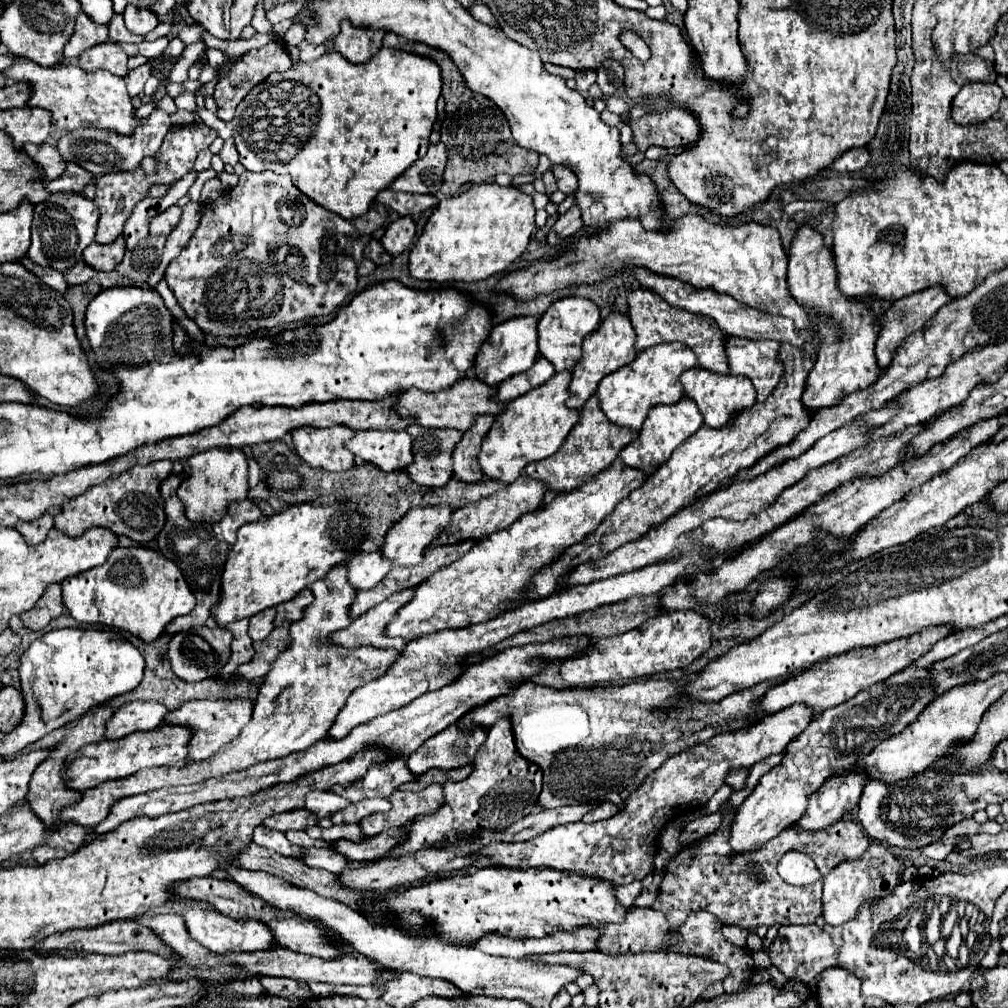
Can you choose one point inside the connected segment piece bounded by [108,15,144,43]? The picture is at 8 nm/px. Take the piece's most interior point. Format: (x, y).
(118, 33)

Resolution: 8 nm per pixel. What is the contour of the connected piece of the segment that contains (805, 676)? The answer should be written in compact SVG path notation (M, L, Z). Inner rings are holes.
M942 625L942 627L926 627L906 639L894 639L890 643L882 643L882 645L874 645L874 647L860 647L854 651L846 651L846 655L836 655L824 663L816 663L812 669L804 671L802 675L772 687L762 703L758 705L758 715L762 713L776 713L784 707L790 707L792 703L808 703L812 707L812 711L818 715L822 711L826 711L828 707L836 707L838 703L844 703L846 699L852 699L858 691L888 679L890 675L906 669L908 665L912 665L918 657L922 657L924 653L928 653L940 639L948 637L954 631L954 627L950 625Z

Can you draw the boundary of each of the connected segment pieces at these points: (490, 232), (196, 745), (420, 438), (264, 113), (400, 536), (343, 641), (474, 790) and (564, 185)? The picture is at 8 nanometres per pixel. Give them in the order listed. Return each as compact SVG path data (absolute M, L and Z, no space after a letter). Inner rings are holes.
M480 183L474 185L470 191L444 199L438 203L434 213L430 215L424 233L420 235L418 243L410 251L410 277L420 281L482 281L494 273L502 273L514 259L518 259L530 241L530 235L536 229L534 223L536 209L532 205L532 197L524 195L516 187L500 187L496 183Z
M186 701L176 711L170 711L166 717L168 725L186 725L192 729L190 751L186 761L200 763L214 755L222 745L238 737L238 731L250 721L252 705L248 701Z
M410 425L406 429L414 439L414 463L406 469L410 479L424 487L444 487L452 471L452 451L462 439L458 429L426 429Z
M382 47L378 51L378 55L374 55L368 63L362 63L362 65L352 65L350 61L346 61L338 51L332 51L332 53L326 53L322 55L320 59L316 61L310 61L310 63L294 63L288 71L284 73L270 73L262 83L258 83L248 95L246 99L242 99L236 107L236 115L232 121L222 121L218 119L216 115L212 115L212 111L208 111L206 107L196 107L196 115L202 119L202 123L206 123L208 127L216 129L218 135L222 139L228 139L228 137L234 137L236 141L236 149L240 153L240 163L248 169L248 171L254 171L254 173L260 173L260 171L274 171L278 175L290 175L294 185L306 195L310 197L314 203L322 205L324 209L340 215L342 219L354 219L354 217L360 217L364 215L378 191L386 189L398 175L402 175L416 159L424 157L426 151L428 151L428 137L432 133L432 125L436 121L436 101L440 97L440 87L442 87L442 79L440 79L440 67L432 61L432 59L426 59L426 57L420 57L420 55L414 55L414 53L406 53L406 51L400 51L400 49L388 49L388 47Z
M432 505L432 507L412 507L386 535L382 545L382 553L386 559L394 561L396 565L420 565L424 559L426 547L442 533L442 529L450 523L452 509L448 505Z
M406 589L406 591L400 591L398 595L392 595L390 599L386 599L386 603L380 603L378 607L374 607L374 611L366 611L366 615L356 617L350 623L350 627L336 631L330 637L332 643L338 643L340 647L346 647L346 649L372 645L378 649L396 649L398 653L402 653L408 641L402 637L388 637L386 627L394 619L394 615L406 603L410 603L412 597L414 597L414 589Z
M502 717L498 719L498 723L494 723L494 727L488 729L488 739L478 749L470 779L464 779L460 783L446 781L444 807L434 815L424 815L422 819L408 823L406 827L410 827L410 843L394 851L394 855L406 855L424 847L446 847L454 843L476 841L484 823L490 823L490 831L502 831L510 825L510 821L518 821L534 811L540 789L542 769L518 755L510 719Z
M554 165L554 177L558 183L558 189L566 195L574 195L578 189L578 179L574 175L574 171L570 171L568 167L562 165Z

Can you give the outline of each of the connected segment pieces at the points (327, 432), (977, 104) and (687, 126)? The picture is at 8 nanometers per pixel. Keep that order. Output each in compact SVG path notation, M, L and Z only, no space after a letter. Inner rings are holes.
M302 427L294 429L292 437L296 453L310 467L322 467L326 471L336 473L354 467L354 455L344 447L344 443L354 437L354 431L346 427L330 427L330 429Z
M966 83L952 103L952 119L960 125L982 123L990 119L1004 93L996 83Z
M670 105L658 113L632 119L630 129L634 133L632 141L640 153L644 153L650 145L662 149L688 147L696 143L702 133L698 117L678 105Z

